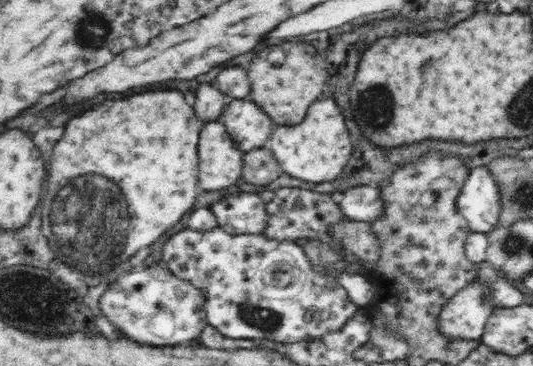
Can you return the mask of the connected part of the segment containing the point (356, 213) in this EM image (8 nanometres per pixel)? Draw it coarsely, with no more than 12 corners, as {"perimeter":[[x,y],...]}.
{"perimeter":[[359,185],[339,202],[350,220],[377,222],[385,216],[379,186]]}

